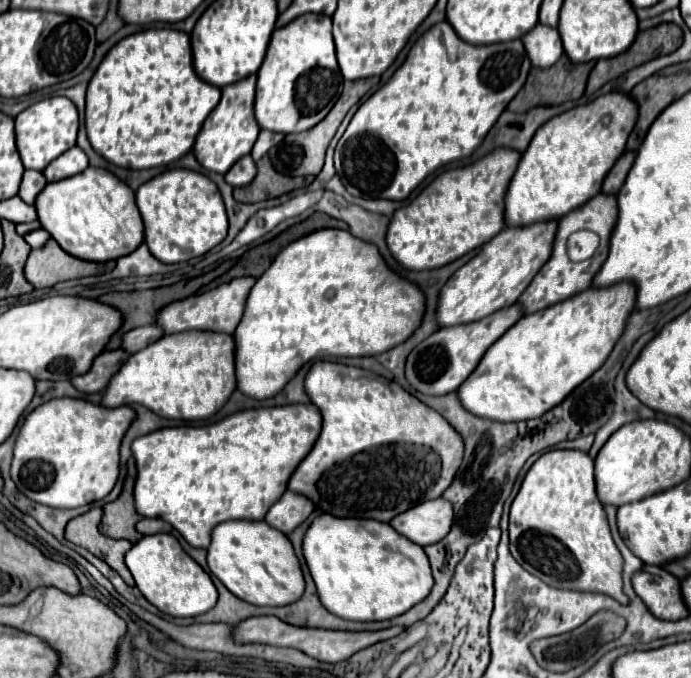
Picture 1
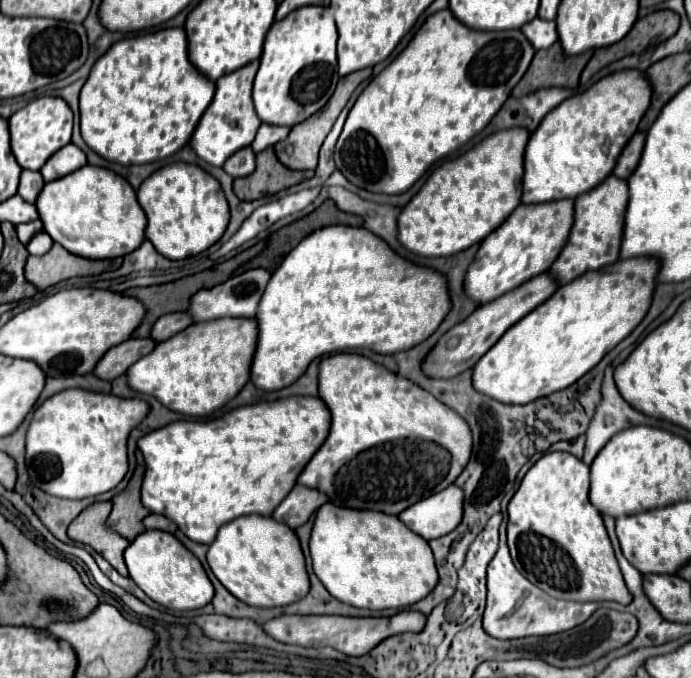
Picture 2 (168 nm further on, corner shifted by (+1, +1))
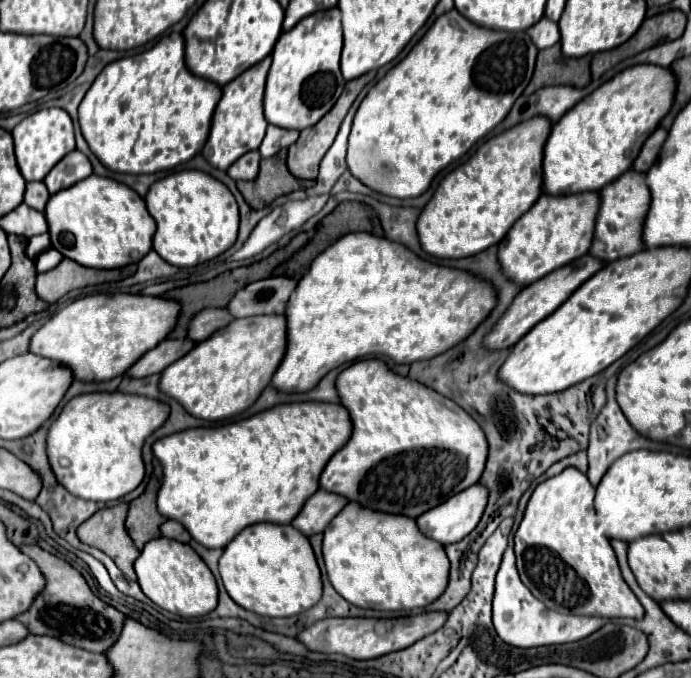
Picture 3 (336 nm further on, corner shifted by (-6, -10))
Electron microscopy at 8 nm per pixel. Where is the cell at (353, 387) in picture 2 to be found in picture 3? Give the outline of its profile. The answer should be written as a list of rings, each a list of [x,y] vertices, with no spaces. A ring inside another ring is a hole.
[[[377,358],[361,360],[345,368],[337,376],[337,392],[341,406],[345,406],[351,416],[353,434],[349,442],[327,462],[319,488],[345,496],[349,502],[357,502],[363,508],[417,518],[461,490],[477,484],[487,460],[487,440],[479,424],[455,406],[453,400],[439,396],[435,390],[415,380],[393,374]]]

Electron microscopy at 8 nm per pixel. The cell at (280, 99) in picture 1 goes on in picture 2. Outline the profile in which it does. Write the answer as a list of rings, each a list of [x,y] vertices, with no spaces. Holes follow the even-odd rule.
[[[310,5],[296,9],[296,13],[272,25],[264,41],[252,93],[256,113],[264,123],[292,127],[326,105],[338,83],[336,39],[336,24],[330,7]]]

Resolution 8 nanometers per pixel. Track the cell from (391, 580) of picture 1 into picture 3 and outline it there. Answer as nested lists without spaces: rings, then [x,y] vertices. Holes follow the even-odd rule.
[[[347,504],[325,528],[323,560],[337,594],[359,608],[383,612],[425,608],[447,588],[449,560],[441,544],[427,540],[415,520],[371,512],[359,504]]]

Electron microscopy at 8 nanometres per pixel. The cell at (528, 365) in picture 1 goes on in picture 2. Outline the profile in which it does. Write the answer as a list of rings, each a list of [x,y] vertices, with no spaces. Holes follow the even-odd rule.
[[[630,257],[628,261],[618,259],[604,269],[596,269],[584,277],[578,277],[576,281],[570,281],[568,285],[562,285],[548,301],[512,325],[500,337],[500,341],[476,363],[472,375],[474,387],[496,401],[526,405],[538,397],[546,397],[576,383],[644,319],[656,289],[656,285],[652,285],[656,269],[660,269],[660,261],[652,261],[652,257]]]

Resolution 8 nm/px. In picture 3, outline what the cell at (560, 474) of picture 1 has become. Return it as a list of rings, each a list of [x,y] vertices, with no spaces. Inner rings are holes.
[[[565,468],[561,474],[541,482],[525,508],[523,520],[515,532],[515,556],[521,582],[551,610],[563,614],[587,614],[603,618],[643,618],[643,606],[621,576],[609,538],[597,530],[593,508],[596,488],[577,468]]]

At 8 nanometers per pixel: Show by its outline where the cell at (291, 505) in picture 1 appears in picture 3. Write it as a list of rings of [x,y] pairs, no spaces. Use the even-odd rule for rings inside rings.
[[[317,490],[301,508],[301,512],[293,518],[291,526],[303,532],[305,536],[319,534],[327,528],[327,524],[343,510],[347,498],[335,496],[325,490]]]

